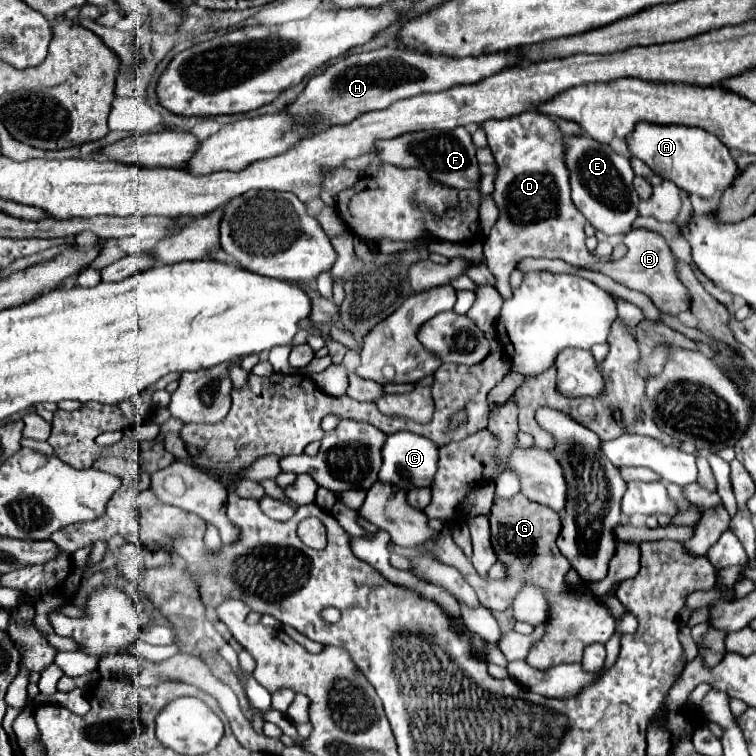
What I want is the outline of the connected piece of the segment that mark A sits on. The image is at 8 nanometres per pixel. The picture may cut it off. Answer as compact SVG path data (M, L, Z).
M640 122L626 142L632 156L646 162L656 174L672 180L688 194L712 198L718 190L726 190L738 176L738 164L732 158L730 150L720 142L720 138L716 138L716 134L700 128L654 126L648 122Z

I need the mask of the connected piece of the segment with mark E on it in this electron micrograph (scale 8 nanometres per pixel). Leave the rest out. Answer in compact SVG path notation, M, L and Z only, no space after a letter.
M572 136L568 142L566 166L570 170L572 200L584 218L606 236L622 236L632 230L638 216L640 196L632 188L634 172L628 158L616 154L608 144L600 144L590 136Z

